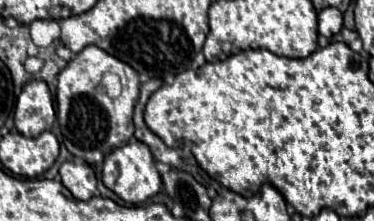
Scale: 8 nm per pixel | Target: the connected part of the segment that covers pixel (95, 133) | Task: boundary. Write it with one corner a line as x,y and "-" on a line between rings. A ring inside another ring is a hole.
89,45
69,61
57,79
57,119
67,151
89,165
103,163
113,149
123,147
133,137
133,107
139,99
137,73
117,57
111,57
109,53
103,53
103,49
-
107,71
121,77
123,91
117,99
109,99
99,87
101,75

